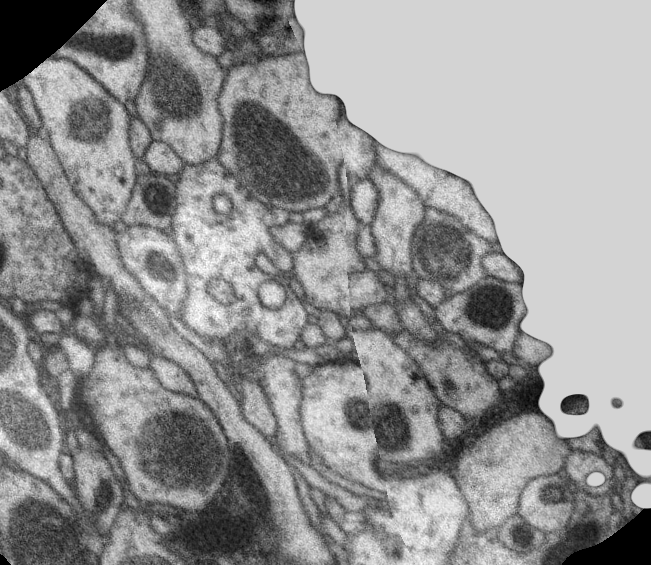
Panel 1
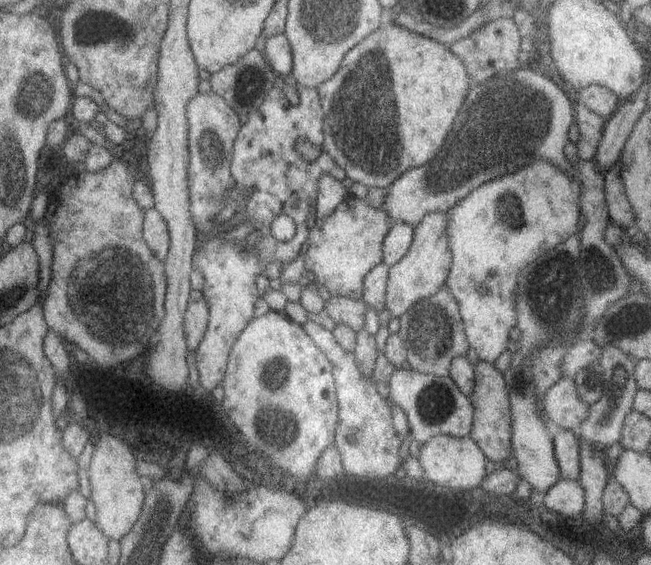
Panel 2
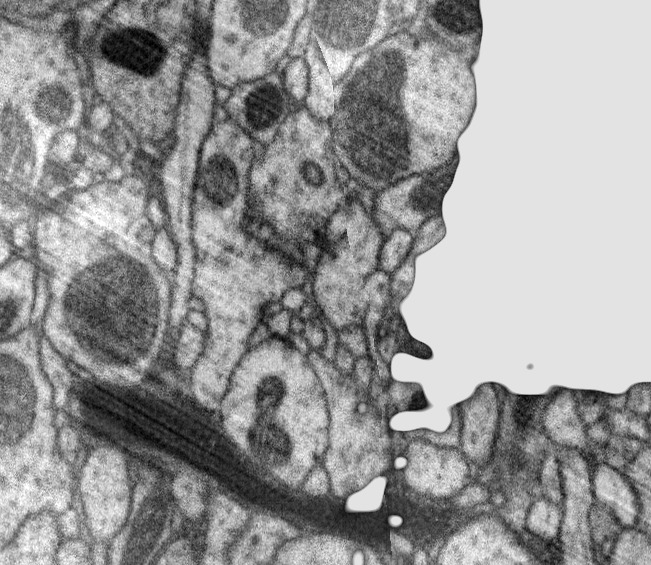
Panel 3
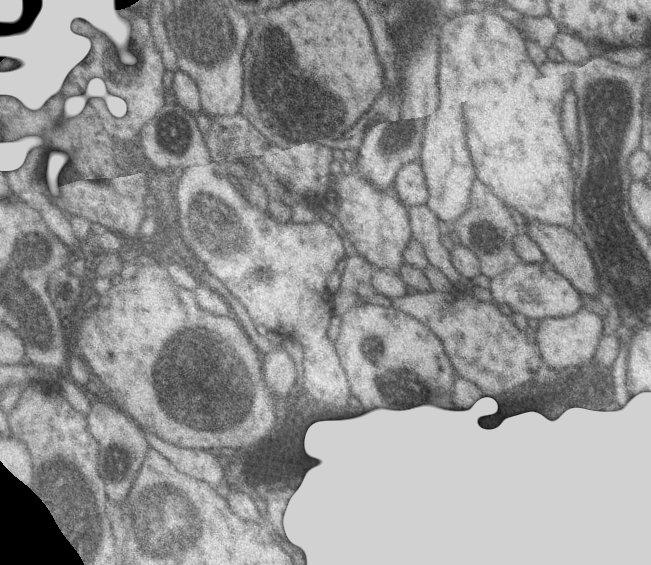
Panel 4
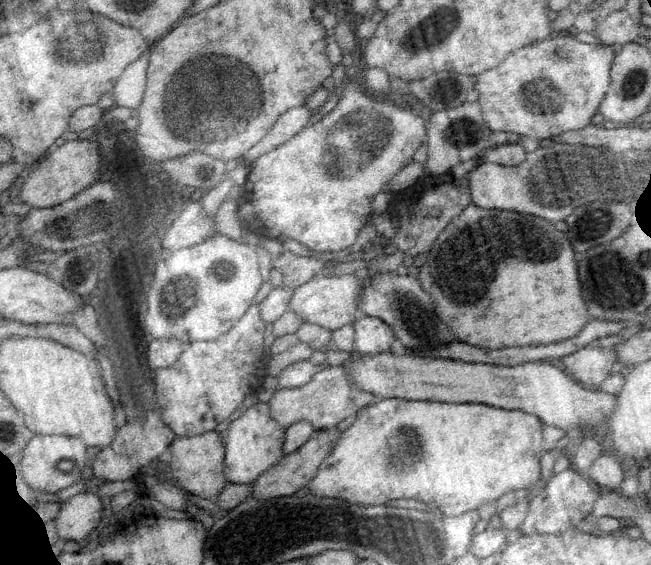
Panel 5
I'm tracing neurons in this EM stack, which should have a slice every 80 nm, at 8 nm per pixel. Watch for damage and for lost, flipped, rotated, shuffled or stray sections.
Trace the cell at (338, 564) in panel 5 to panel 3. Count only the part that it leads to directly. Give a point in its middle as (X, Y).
(562, 423)

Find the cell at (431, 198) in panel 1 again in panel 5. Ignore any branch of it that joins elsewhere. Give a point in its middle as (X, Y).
(459, 456)

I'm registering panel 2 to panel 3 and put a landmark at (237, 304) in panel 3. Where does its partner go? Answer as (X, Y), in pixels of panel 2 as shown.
(235, 281)

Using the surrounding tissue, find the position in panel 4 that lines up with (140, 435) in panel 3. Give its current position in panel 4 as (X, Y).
(299, 464)

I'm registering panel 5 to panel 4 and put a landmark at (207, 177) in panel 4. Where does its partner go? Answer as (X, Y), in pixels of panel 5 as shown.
(412, 134)

